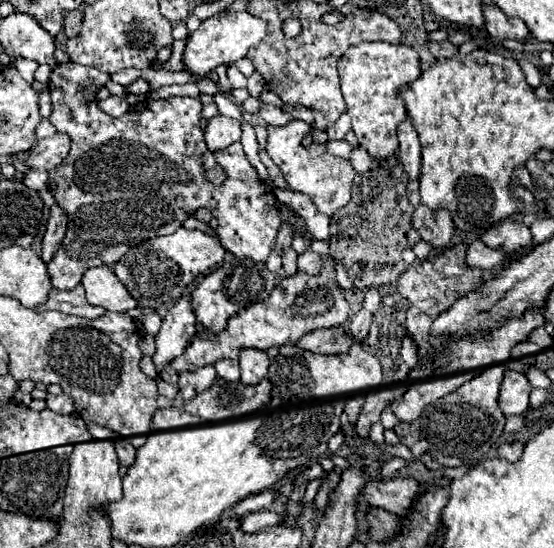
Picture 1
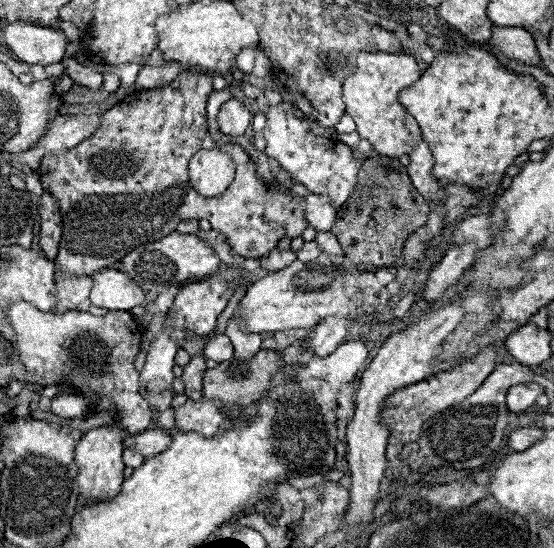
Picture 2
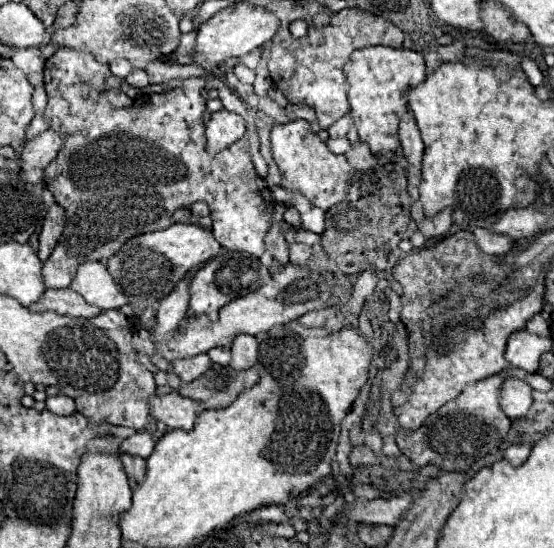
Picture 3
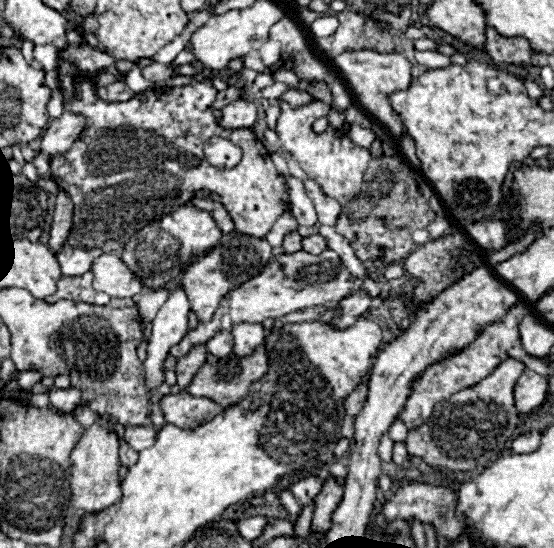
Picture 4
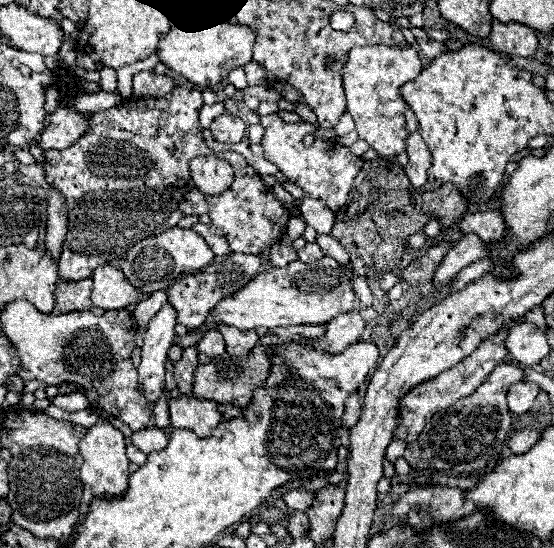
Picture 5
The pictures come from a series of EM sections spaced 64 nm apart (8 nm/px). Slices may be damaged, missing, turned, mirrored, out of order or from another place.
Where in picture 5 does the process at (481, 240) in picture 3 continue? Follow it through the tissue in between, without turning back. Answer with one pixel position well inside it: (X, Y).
(470, 249)

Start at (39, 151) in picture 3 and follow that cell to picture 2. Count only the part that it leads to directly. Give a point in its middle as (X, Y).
(67, 131)

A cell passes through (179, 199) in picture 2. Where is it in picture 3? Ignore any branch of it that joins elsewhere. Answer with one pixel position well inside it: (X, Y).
(122, 172)

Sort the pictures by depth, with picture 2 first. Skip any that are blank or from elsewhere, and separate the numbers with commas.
2, 5, 4, 1, 3

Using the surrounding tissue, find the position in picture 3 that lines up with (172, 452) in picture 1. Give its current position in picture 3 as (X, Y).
(181, 460)

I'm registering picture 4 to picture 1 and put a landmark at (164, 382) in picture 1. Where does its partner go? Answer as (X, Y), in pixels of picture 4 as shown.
(161, 367)

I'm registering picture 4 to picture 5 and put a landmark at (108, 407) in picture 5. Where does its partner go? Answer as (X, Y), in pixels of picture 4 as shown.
(105, 403)

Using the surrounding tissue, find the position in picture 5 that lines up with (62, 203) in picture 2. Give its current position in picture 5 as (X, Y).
(67, 198)

